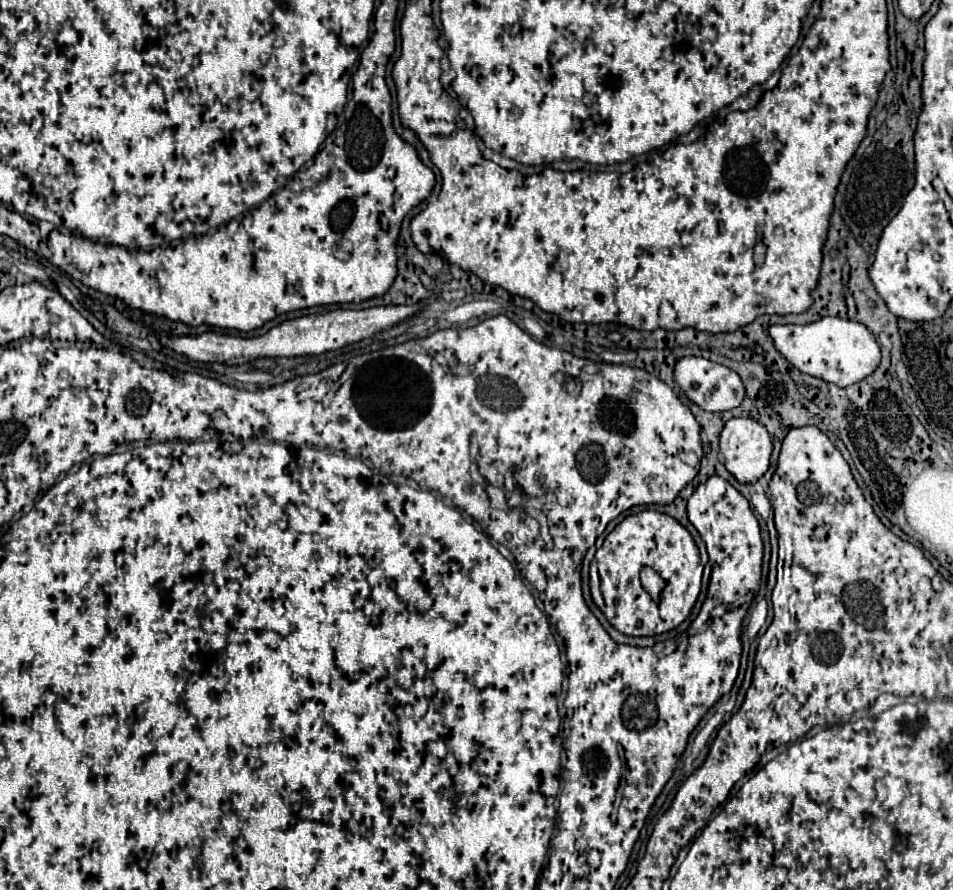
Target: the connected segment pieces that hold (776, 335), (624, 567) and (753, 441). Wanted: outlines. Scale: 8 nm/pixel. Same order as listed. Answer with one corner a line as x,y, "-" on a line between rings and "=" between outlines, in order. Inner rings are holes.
821,317
819,321
807,325
771,325
769,335
775,349
793,367
827,383
835,383
837,387
849,387
865,379
881,361
881,351
873,333
865,325
841,317
=
645,509
625,517
607,535
590,565
589,585
595,605
617,631
635,637
651,637
675,629
689,617
701,591
703,570
699,549
689,531
673,517
-
645,565
653,567
667,581
657,603
639,583
639,573
=
733,417
725,423
723,431
721,431
721,455
725,461
727,471
739,481
739,483
755,483
767,469
769,469
769,457
771,457
771,437
767,433
767,429
749,419
749,417

